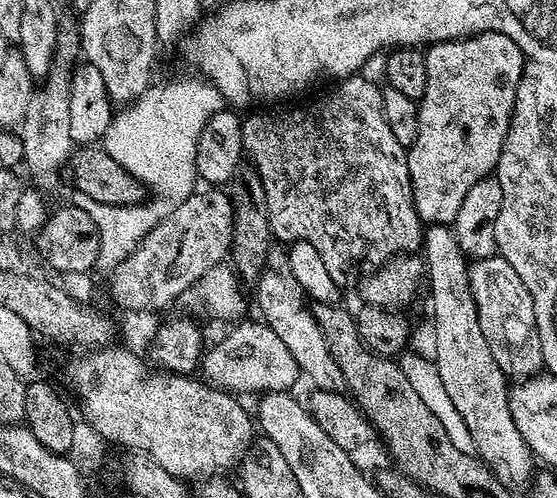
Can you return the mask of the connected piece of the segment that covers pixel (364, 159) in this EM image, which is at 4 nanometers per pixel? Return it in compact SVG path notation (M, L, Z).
M355 74L349 78L343 79L334 89L331 90L327 96L322 96L319 100L314 100L311 104L306 104L303 108L286 108L283 112L258 112L262 110L254 110L249 113L242 121L242 150L248 157L249 163L253 164L254 168L258 172L260 182L264 186L264 198L266 199L266 213L268 214L268 222L270 223L270 235L275 241L286 240L285 242L293 242L295 240L303 240L304 242L312 242L312 246L316 246L316 250L320 250L320 258L324 258L324 266L328 266L328 274L332 274L332 278L340 278L341 272L347 269L348 262L355 260L355 257L359 257L360 254L383 254L392 252L397 248L410 248L414 247L415 243L418 243L418 230L423 227L423 222L416 214L414 209L414 195L410 189L410 175L408 174L408 164L406 162L407 149L400 142L396 142L396 138L392 134L392 130L388 127L388 118L384 118L384 102L382 101L382 88L379 85L374 85L372 81L365 80L362 74Z

